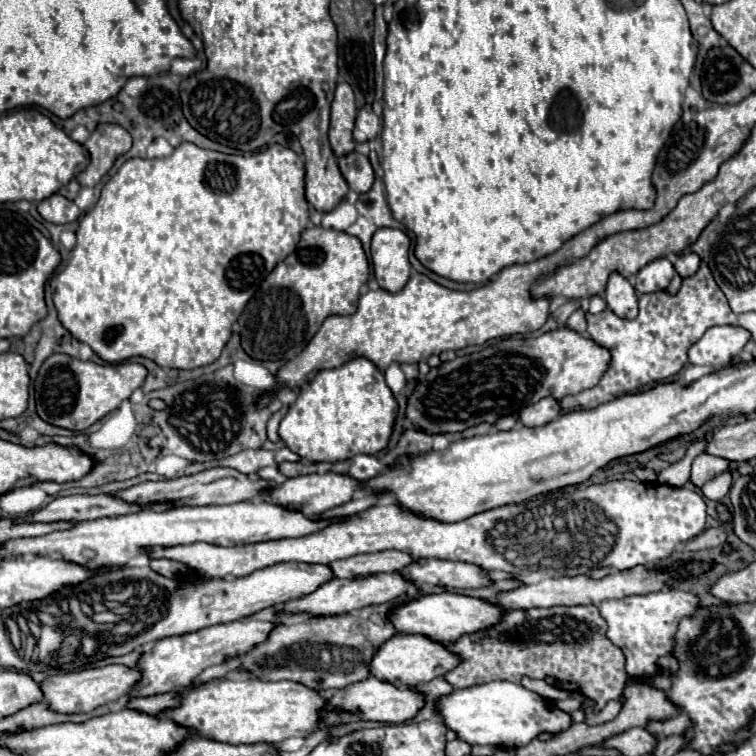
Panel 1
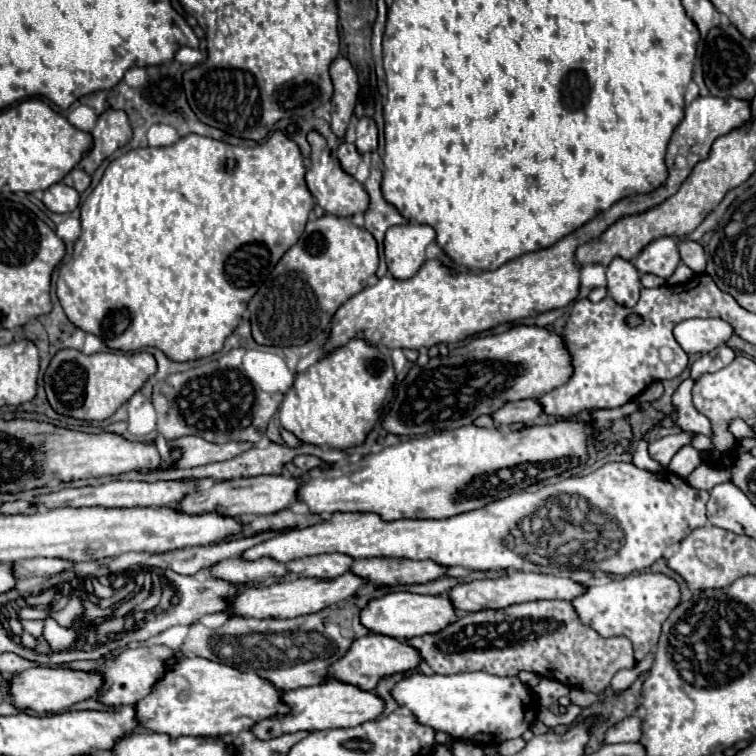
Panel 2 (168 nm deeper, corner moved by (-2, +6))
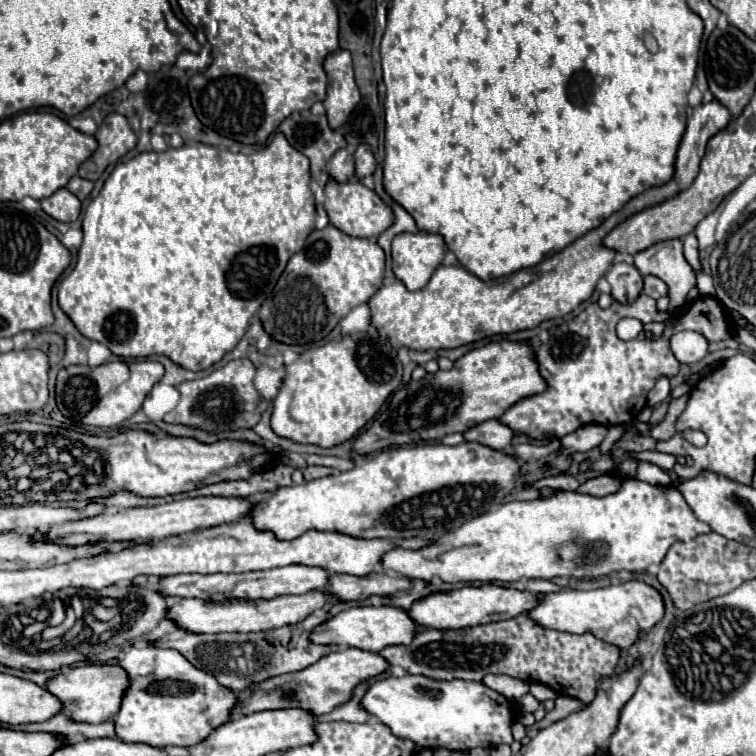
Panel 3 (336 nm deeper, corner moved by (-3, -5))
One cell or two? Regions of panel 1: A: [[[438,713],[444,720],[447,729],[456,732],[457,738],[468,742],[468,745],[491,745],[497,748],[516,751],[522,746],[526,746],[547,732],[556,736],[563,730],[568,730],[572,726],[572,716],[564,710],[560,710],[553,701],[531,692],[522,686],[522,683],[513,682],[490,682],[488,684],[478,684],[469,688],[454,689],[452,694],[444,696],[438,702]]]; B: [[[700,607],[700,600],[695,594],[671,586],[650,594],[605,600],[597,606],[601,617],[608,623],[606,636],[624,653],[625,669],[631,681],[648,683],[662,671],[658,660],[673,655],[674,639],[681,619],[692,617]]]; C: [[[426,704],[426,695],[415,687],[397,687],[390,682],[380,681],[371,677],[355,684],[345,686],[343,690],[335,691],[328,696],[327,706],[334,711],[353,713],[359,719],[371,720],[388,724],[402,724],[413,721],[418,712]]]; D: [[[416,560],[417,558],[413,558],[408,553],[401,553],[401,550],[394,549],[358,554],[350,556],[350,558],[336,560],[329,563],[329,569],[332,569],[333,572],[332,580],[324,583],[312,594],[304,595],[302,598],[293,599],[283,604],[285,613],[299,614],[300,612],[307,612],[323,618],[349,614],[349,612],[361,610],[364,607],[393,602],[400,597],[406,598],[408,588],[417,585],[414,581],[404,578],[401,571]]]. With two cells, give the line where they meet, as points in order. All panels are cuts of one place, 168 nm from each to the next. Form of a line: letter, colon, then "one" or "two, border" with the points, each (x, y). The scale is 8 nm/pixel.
A: one
B: one
C: one
D: two, border (400, 572), (379, 572), (346, 579), (333, 577)

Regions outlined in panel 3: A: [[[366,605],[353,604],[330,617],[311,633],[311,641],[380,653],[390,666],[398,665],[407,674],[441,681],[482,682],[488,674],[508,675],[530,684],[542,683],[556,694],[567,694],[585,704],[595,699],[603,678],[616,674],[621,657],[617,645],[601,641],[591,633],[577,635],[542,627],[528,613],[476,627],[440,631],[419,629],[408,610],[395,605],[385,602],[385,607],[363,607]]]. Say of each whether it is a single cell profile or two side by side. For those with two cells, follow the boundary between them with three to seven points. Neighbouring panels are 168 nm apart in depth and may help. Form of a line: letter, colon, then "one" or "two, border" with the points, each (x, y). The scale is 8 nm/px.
A: two, border (419, 629), (408, 644), (390, 644), (385, 646), (380, 652)

